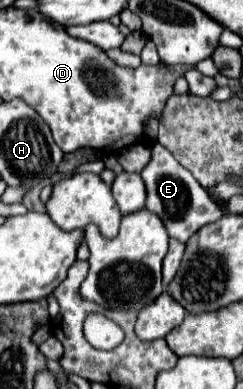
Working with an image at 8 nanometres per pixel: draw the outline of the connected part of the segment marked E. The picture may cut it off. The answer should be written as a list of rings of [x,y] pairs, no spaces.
[[[159,142],[153,144],[153,158],[143,168],[141,178],[143,178],[145,186],[147,186],[147,210],[157,214],[163,220],[169,236],[183,242],[183,244],[199,228],[203,228],[203,226],[207,226],[207,224],[211,224],[211,222],[215,222],[215,220],[219,220],[223,216],[223,210],[211,200],[209,192]]]

